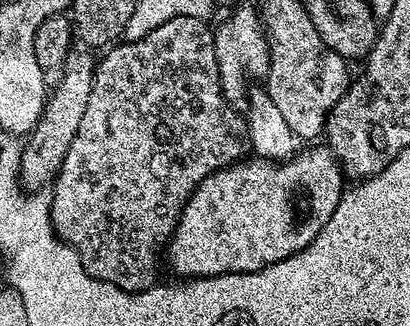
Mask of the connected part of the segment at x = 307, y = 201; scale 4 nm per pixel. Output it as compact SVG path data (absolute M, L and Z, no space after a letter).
M328 145L310 146L313 146L310 150L302 149L277 165L266 158L253 156L250 162L241 160L208 174L185 202L177 218L173 237L167 243L170 268L182 274L180 277L185 280L214 278L220 274L246 274L274 266L279 260L287 260L311 245L327 220L331 220L341 200L343 171Z

